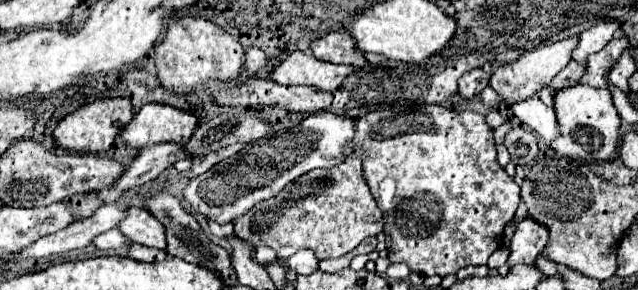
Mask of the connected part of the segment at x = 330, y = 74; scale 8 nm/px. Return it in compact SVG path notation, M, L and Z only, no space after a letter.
M293 51L279 67L275 67L273 79L281 85L309 85L323 93L333 93L353 71L351 65L333 65L313 55L305 55L303 51Z

